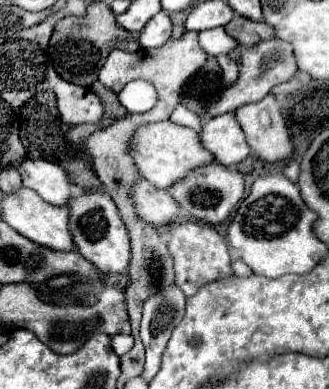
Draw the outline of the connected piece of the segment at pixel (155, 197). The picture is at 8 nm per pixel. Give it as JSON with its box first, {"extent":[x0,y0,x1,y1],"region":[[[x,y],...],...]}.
{"extent":[134,180,180,226],"region":[[[148,180],[134,186],[134,204],[138,216],[154,226],[168,226],[180,218],[180,206],[170,192],[154,188]]]}

